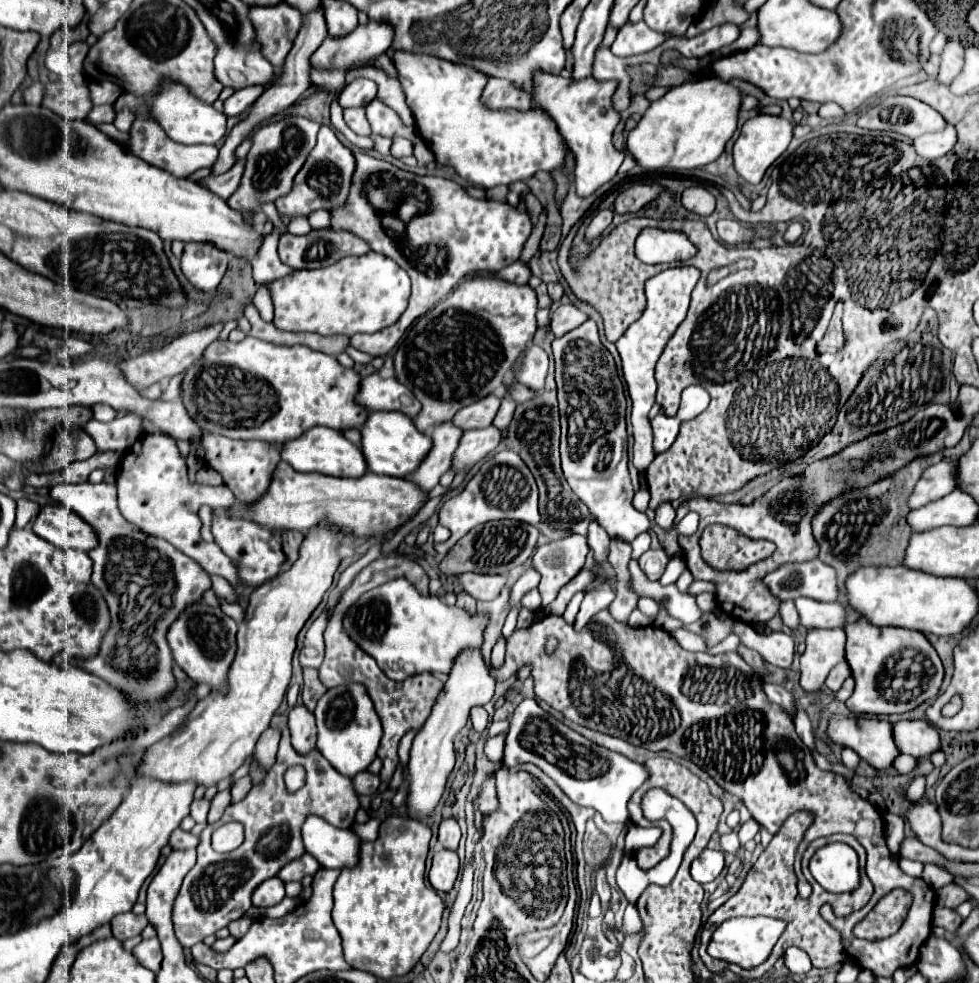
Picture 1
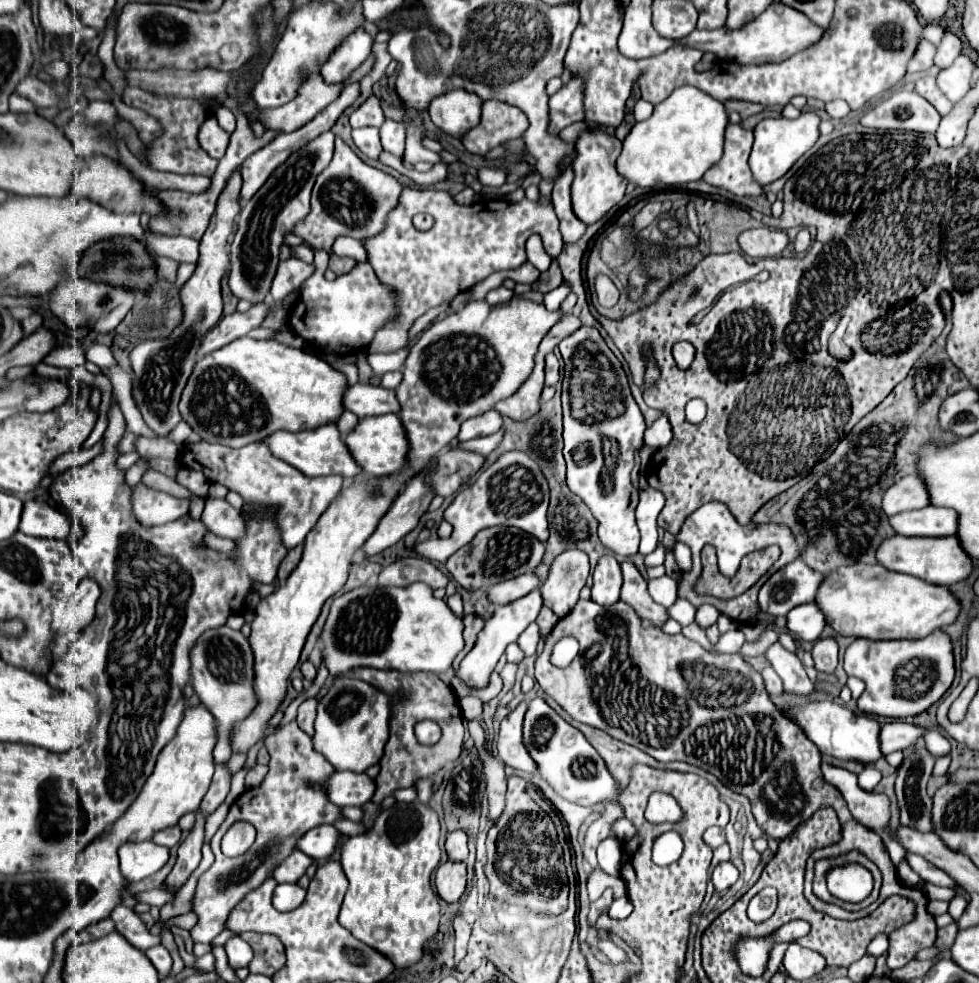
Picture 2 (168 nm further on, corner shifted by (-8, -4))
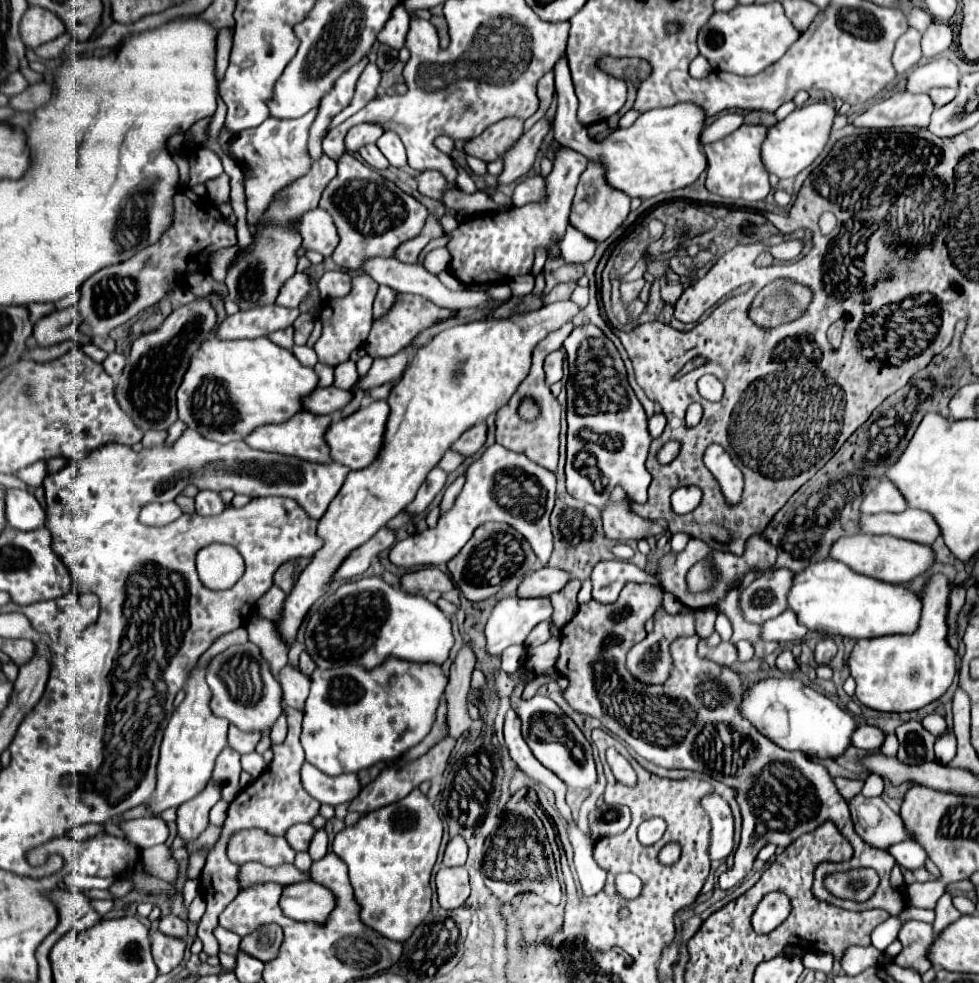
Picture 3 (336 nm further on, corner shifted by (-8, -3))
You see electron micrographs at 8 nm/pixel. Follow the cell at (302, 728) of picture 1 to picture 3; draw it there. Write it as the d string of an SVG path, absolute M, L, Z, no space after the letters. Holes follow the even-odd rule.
M287 664L279 672L279 682L283 686L283 698L287 706L293 706L297 710L305 708L305 700L309 696L309 678L301 674L295 666Z

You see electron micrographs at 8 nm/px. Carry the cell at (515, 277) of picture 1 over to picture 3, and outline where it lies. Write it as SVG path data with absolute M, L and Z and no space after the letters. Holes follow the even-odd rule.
M373 258L373 260L367 260L365 264L365 270L367 274L377 282L377 284L385 284L385 286L391 286L395 292L411 292L411 294L419 294L419 296L425 296L429 298L431 302L435 302L437 306L443 306L443 308L471 308L471 306L479 306L483 302L489 300L489 296L483 292L483 290L477 290L477 292L471 292L471 290L461 290L461 292L453 292L449 288L445 288L441 284L441 280L433 274L429 274L423 266L419 264L403 264L395 258Z

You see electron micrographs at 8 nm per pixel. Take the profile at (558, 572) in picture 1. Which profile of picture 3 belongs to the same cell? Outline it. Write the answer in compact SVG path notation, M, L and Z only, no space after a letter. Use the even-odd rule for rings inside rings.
M571 580L561 592L551 594L551 602L553 602L553 624L557 626L557 630L561 630L561 626L565 626L575 614L577 614L577 592L581 588L579 580Z

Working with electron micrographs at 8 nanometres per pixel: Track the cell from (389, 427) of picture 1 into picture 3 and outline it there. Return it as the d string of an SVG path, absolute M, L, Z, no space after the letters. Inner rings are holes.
M379 400L379 402L371 402L365 408L359 408L351 416L345 416L337 422L331 422L331 426L327 428L327 434L325 434L327 446L331 448L331 460L337 464L349 466L351 470L367 468L381 450L387 416L389 416L389 404Z

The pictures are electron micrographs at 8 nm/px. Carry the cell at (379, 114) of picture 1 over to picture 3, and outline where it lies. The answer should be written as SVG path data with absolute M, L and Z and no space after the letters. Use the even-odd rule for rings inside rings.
M383 132L383 136L377 140L377 146L383 152L383 156L391 162L391 166L403 168L407 164L405 146L399 140L399 136L395 136L395 132Z

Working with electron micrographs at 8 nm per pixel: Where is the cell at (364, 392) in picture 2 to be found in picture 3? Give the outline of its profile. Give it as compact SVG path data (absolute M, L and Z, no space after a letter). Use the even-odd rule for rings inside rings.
M335 386L329 388L315 388L307 398L303 398L303 410L313 414L333 414L345 404L349 404L353 394L349 390L341 390Z

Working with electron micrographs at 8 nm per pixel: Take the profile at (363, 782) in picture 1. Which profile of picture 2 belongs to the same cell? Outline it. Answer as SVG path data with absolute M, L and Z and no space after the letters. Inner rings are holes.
M339 771L327 781L327 797L339 807L361 807L371 801L375 793L375 783L365 773Z

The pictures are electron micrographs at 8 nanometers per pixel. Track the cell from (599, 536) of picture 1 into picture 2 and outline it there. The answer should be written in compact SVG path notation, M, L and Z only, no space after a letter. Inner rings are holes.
M603 555L593 571L593 589L591 599L601 607L611 607L611 603L619 601L621 591L621 569L619 561L611 555Z

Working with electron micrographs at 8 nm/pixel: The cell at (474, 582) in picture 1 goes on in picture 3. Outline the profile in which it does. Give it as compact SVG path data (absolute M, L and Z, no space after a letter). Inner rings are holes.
M541 568L523 578L523 582L517 588L517 596L521 598L551 596L553 592L563 590L563 586L567 586L569 580L571 576L559 568Z

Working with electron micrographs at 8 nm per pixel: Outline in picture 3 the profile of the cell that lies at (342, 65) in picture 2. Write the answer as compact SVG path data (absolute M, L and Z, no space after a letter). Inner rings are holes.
M363 60L363 62L355 64L353 68L349 68L349 70L335 82L335 86L331 88L331 92L321 100L321 106L319 106L319 110L317 110L315 122L311 124L311 130L309 130L309 156L311 156L313 160L317 160L317 158L323 154L321 144L323 144L323 138L327 136L327 132L329 132L331 118L335 118L335 114L339 114L341 110L345 110L345 108L351 104L357 78L359 78L359 74L363 72L365 64L367 64L367 60Z

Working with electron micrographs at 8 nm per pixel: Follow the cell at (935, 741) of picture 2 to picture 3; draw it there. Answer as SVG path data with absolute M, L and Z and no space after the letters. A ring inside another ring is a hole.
M927 714L923 720L921 720L921 724L933 734L933 736L941 736L943 732L945 732L945 728L947 728L947 722L945 722L945 718L941 716L941 714Z

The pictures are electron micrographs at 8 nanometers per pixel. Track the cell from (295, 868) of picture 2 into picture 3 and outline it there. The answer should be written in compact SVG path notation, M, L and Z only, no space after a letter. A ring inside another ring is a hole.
M261 828L241 830L235 834L227 846L227 854L235 864L257 860L265 866L281 866L295 860L295 850L291 850L283 836L267 834Z

